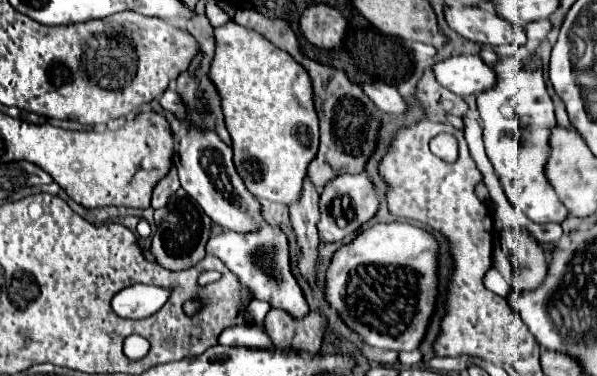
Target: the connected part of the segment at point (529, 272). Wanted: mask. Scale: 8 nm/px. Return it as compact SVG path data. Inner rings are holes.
M503 232L501 240L509 250L510 262L515 268L511 288L515 292L535 290L545 280L547 260L543 248L527 232Z

